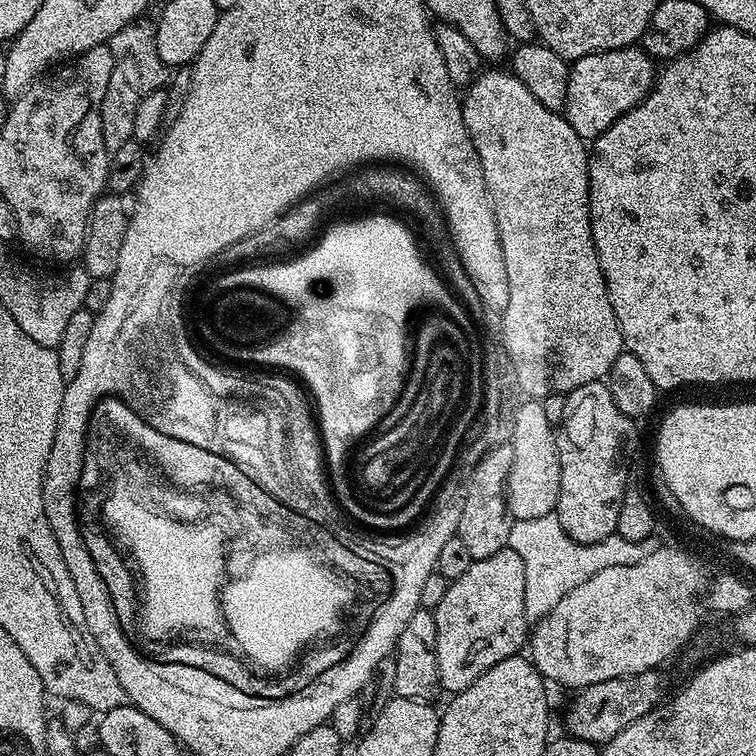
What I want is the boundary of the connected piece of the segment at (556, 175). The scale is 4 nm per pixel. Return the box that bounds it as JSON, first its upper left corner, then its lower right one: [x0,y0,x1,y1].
[460,66,625,398]

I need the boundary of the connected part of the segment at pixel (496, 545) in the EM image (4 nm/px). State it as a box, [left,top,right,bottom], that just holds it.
[456,442,514,560]

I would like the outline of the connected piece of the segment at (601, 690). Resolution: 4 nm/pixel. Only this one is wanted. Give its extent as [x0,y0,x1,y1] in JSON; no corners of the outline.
[564,670,665,746]

